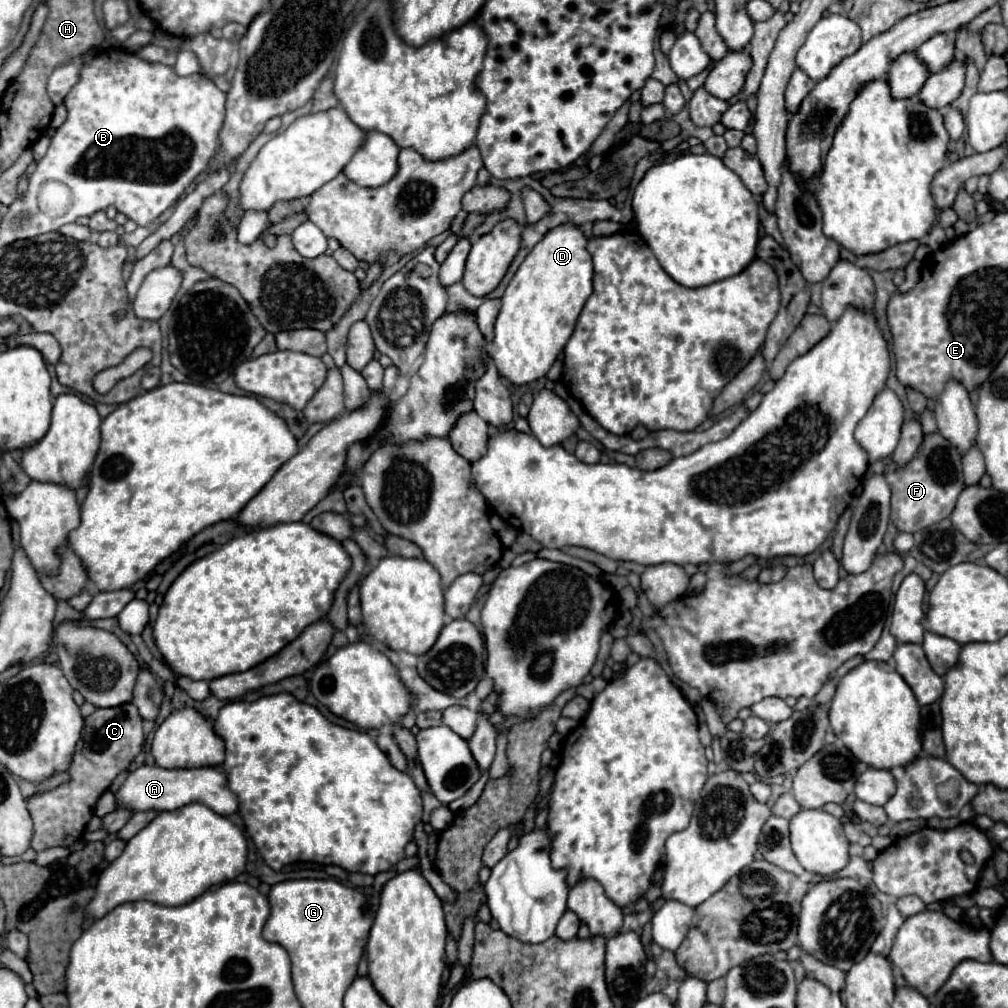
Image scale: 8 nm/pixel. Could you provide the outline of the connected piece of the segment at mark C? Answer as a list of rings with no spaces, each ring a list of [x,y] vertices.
[[[131,702],[115,708],[97,708],[91,716],[85,718],[83,736],[77,742],[77,750],[69,766],[71,782],[61,784],[53,792],[37,794],[27,800],[27,808],[33,818],[33,838],[31,838],[33,850],[71,846],[81,838],[85,824],[93,816],[93,808],[99,796],[111,786],[111,782],[119,772],[129,768],[133,758],[141,752],[141,746],[145,742],[141,724],[143,718],[139,716],[139,710]]]

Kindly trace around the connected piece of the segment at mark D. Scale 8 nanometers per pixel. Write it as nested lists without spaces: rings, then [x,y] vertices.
[[[559,224],[535,244],[535,248],[529,252],[529,256],[523,260],[523,264],[511,278],[505,294],[501,296],[501,310],[494,325],[493,342],[489,346],[489,354],[501,376],[511,380],[513,384],[529,384],[549,372],[549,368],[557,360],[557,354],[571,338],[583,304],[593,292],[591,278],[593,262],[591,254],[587,252],[587,238],[577,224]]]

